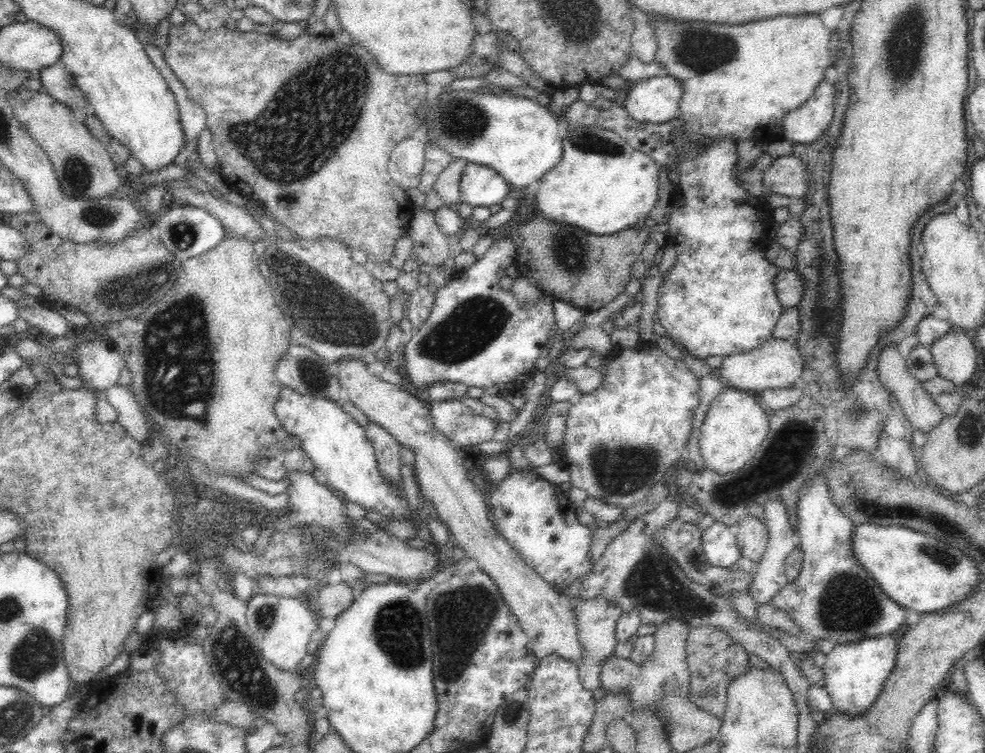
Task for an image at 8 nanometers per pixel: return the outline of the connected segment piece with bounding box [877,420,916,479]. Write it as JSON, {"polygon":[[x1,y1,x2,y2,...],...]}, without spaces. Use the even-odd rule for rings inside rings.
{"polygon":[[886,422,884,428,878,436,878,450,884,457,885,464,891,466,898,474,903,474,908,478,916,479,916,461,914,461,914,452,910,449,910,444,903,438,893,437,886,431]]}

